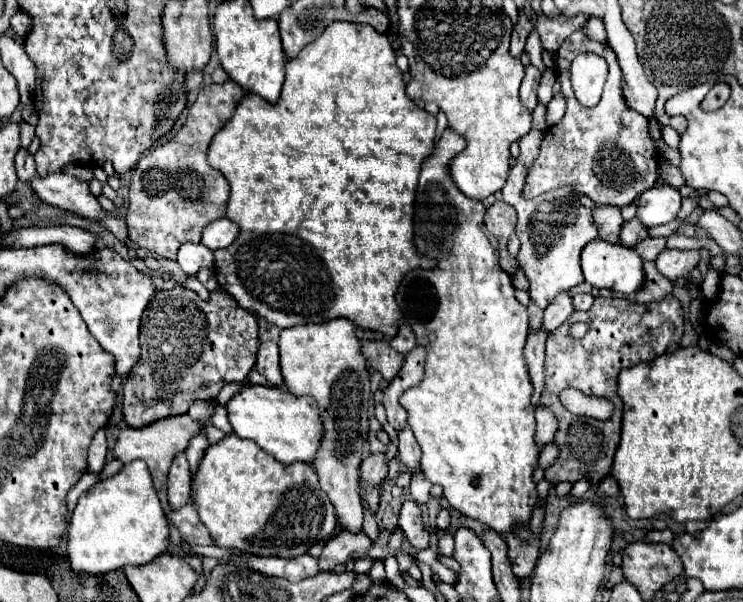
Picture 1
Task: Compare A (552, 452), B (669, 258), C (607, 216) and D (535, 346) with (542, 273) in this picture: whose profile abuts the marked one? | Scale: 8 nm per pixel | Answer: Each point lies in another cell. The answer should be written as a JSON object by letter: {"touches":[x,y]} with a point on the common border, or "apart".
{"A":"apart","B":"apart","C":{"touches":[595,222]},"D":"apart"}

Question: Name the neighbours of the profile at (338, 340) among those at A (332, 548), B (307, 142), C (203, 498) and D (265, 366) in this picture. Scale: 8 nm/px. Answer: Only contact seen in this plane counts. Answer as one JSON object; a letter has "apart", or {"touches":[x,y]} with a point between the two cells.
{"A":{"touches":[351,531]},"B":{"touches":[323,321]},"C":{"touches":[324,491]},"D":{"touches":[279,363]}}

